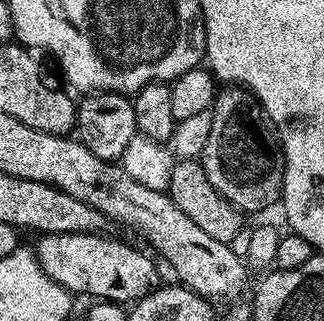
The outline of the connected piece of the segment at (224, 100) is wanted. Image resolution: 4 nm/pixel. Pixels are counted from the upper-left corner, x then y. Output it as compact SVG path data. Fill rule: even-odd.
M224 87L210 110L212 126L202 150L206 179L241 214L260 213L279 202L284 187L284 159L276 134L259 101L243 87Z

